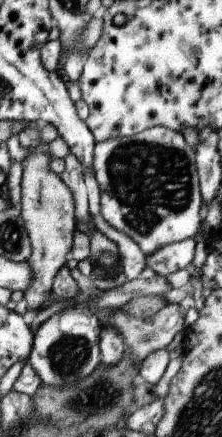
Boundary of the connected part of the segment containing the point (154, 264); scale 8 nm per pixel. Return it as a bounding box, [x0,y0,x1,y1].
[145,238,194,277]

